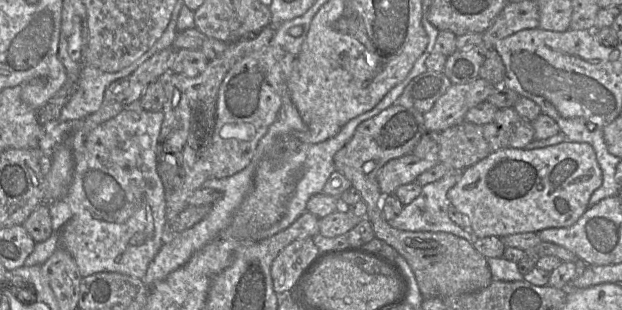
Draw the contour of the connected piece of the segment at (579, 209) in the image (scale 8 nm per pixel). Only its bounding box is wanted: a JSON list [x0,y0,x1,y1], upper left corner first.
[447,141,602,238]

